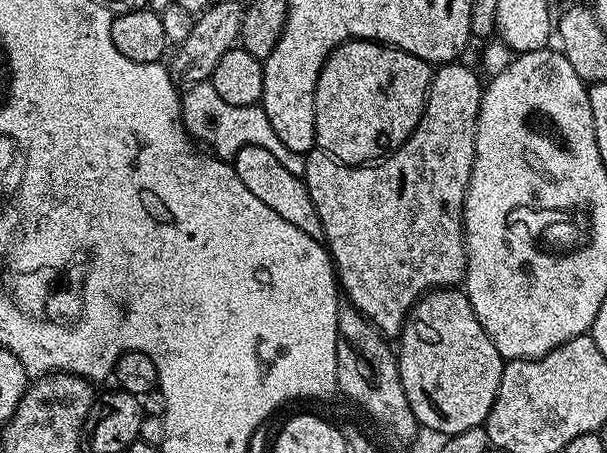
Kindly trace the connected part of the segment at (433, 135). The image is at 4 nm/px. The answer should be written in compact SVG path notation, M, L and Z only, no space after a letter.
M461 62L439 65L433 71L432 81L428 87L428 100L424 103L424 113L418 126L412 132L412 137L407 140L397 152L379 161L375 166L353 166L341 164L339 160L329 156L328 153L315 147L304 156L304 185L310 190L310 198L314 198L314 210L318 210L318 218L322 218L324 231L323 243L328 249L333 268L336 269L336 278L347 303L360 311L366 319L373 324L386 338L399 337L404 326L408 312L416 305L421 296L433 290L448 290L459 285L464 279L468 255L464 249L464 199L470 182L470 170L474 162L476 149L476 123L480 109L480 94L482 80L476 77L472 68L467 68Z

